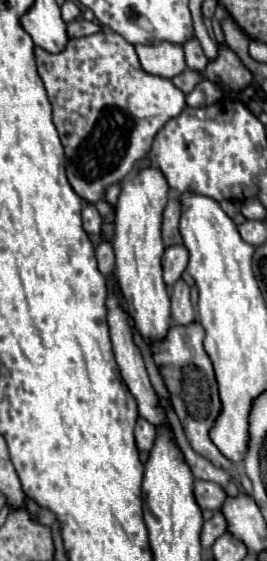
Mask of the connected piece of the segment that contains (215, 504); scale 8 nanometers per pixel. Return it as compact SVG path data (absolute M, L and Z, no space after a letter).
M195 479L195 501L201 509L217 511L217 509L221 509L221 505L225 501L225 491L217 483Z

